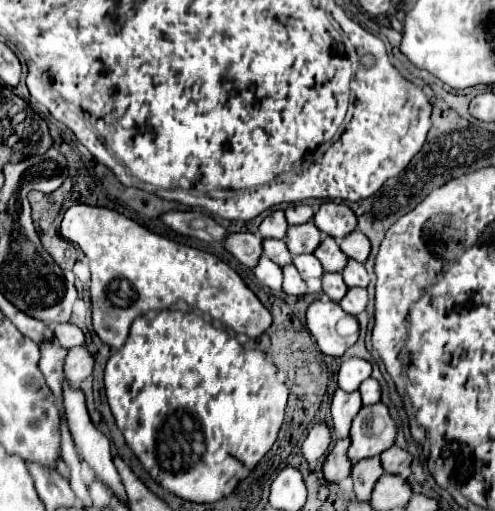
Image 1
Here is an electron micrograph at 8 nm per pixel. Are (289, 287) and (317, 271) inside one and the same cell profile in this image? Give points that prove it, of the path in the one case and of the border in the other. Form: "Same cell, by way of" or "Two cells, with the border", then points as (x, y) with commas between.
Two cells, with the border (292, 263), (295, 265), (295, 268), (299, 271), (301, 278), (303, 278), (303, 280), (305, 281)

